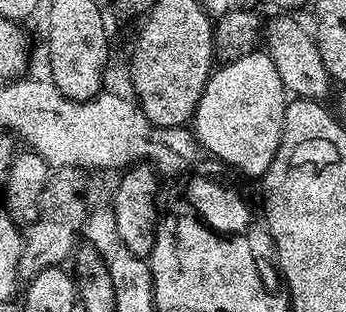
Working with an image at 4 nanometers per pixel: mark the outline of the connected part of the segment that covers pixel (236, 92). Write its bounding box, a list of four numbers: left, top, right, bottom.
[191,52,287,179]

